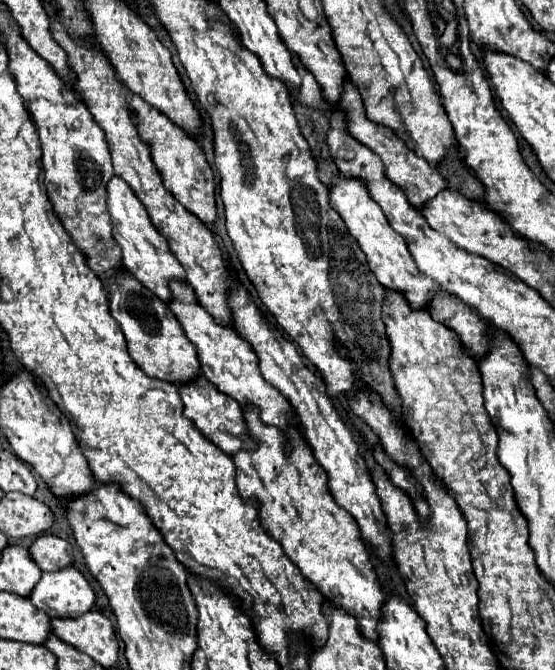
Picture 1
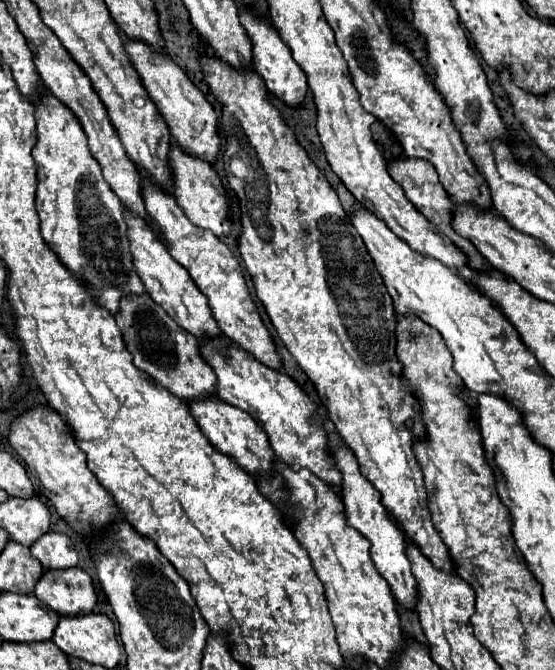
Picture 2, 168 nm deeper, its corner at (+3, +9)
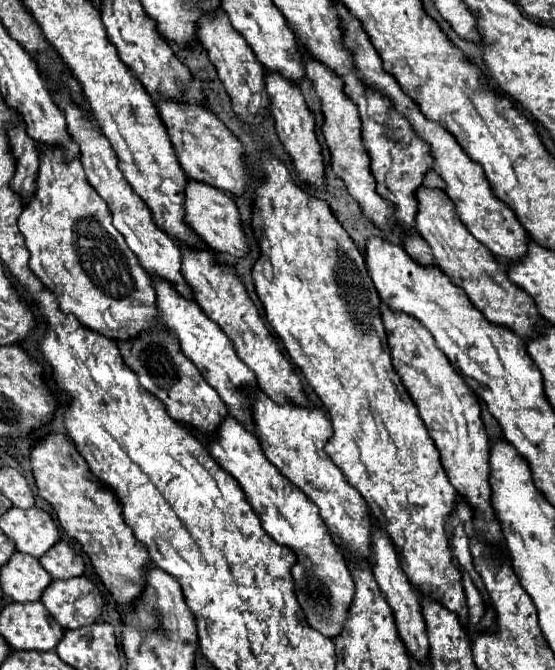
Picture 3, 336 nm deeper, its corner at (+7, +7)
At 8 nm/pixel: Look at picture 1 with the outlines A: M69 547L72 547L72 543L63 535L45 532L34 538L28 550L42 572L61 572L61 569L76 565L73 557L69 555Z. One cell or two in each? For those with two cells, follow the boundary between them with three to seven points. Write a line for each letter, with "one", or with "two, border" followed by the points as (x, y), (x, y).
A: one

